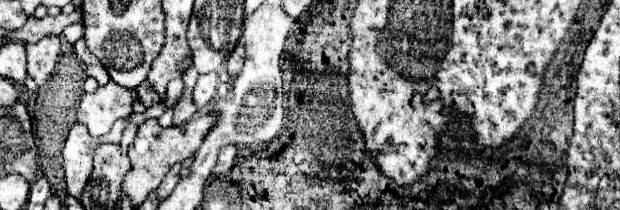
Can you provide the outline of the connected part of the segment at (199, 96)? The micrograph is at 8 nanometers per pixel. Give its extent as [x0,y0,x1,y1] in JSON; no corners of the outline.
[194,72,218,108]

